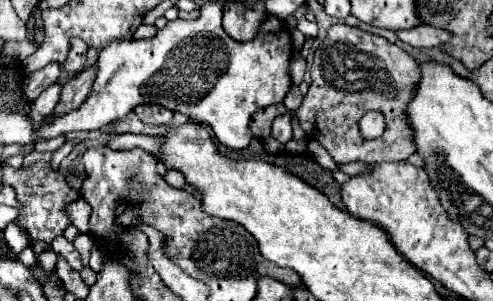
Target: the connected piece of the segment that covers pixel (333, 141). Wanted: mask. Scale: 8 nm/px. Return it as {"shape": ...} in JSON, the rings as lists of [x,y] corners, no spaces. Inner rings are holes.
{"shape":[[[333,24],[327,30],[325,40],[315,50],[315,58],[311,66],[311,80],[313,82],[309,84],[309,92],[295,114],[301,122],[301,128],[307,132],[307,138],[317,140],[321,146],[325,146],[337,164],[349,164],[349,162],[359,162],[359,160],[369,162],[369,164],[401,162],[401,160],[407,160],[415,152],[413,132],[405,120],[405,104],[409,102],[413,94],[415,82],[419,80],[419,64],[407,52],[403,52],[397,44],[389,42],[383,36],[375,36],[347,24]],[[369,110],[381,112],[387,124],[383,136],[375,140],[361,138],[359,126],[357,126],[359,118]]]}

